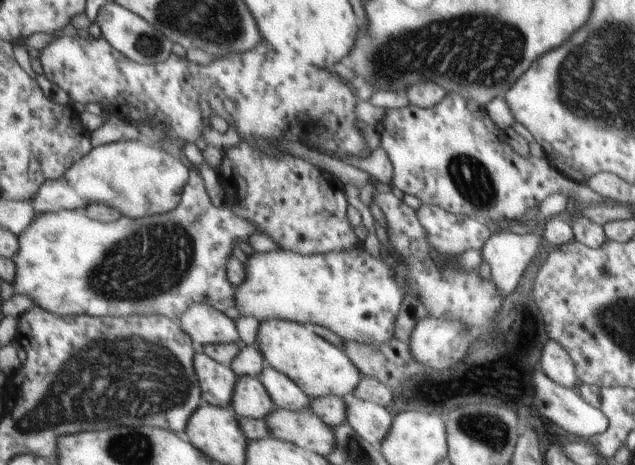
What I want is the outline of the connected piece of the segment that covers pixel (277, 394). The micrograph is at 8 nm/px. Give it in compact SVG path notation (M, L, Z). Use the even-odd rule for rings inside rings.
M263 363L262 369L255 378L266 389L266 393L270 396L275 407L290 411L308 410L311 398L290 377L283 376L283 373L277 372L267 363Z

